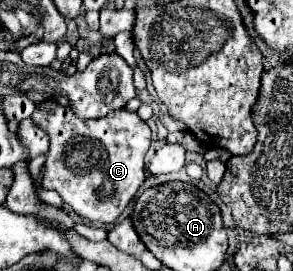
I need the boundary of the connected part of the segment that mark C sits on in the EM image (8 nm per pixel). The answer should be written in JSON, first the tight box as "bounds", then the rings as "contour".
{"bounds":[32,100,152,224],"contour":[[[54,100],[40,102],[32,120],[50,136],[42,186],[46,190],[56,190],[64,204],[80,218],[112,224],[144,184],[144,156],[152,142],[150,126],[142,122],[136,112],[124,108],[114,110],[100,120],[82,120],[70,108],[64,108]]]}

